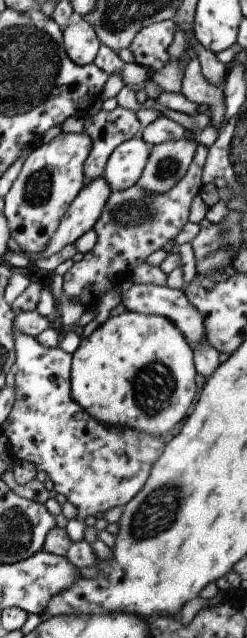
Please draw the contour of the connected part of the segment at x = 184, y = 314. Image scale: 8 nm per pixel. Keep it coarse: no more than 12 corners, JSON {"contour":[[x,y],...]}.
{"contour":[[123,285],[126,310],[161,315],[191,347],[205,340],[201,313],[185,292],[167,286]]}

